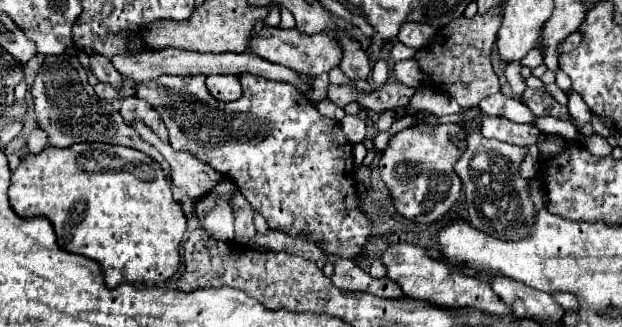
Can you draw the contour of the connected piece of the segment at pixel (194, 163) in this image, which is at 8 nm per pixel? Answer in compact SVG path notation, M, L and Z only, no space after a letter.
M135 119L135 123L127 123L127 125L133 127L143 141L151 143L167 159L167 163L171 165L171 183L175 187L183 187L193 201L203 197L223 177L207 163L195 159L195 155L187 151L175 151L169 141L159 139L141 119Z

